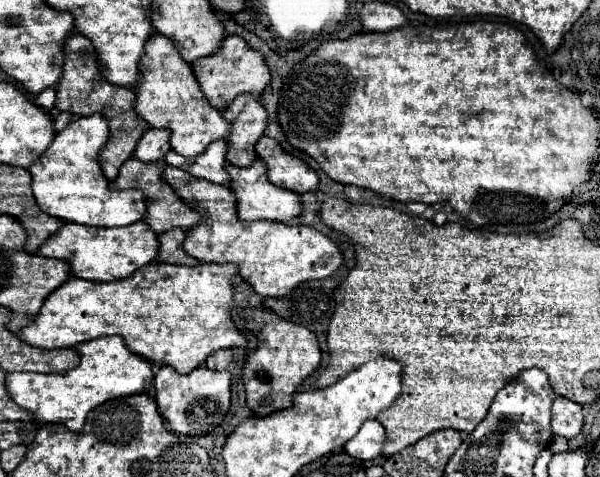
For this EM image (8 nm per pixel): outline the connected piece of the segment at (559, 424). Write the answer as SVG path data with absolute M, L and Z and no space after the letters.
M557 395L555 401L553 401L551 411L553 411L553 423L551 423L553 435L563 435L565 439L571 439L571 437L579 435L581 425L583 425L581 405L577 405L571 399L565 399L565 397Z

